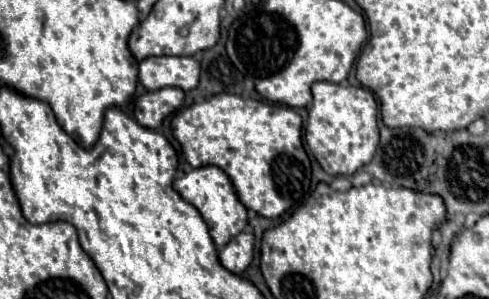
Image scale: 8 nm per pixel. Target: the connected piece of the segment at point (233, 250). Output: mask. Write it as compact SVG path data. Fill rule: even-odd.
M250 230L238 234L220 250L218 256L226 270L234 274L242 274L250 266L254 256L254 234Z

